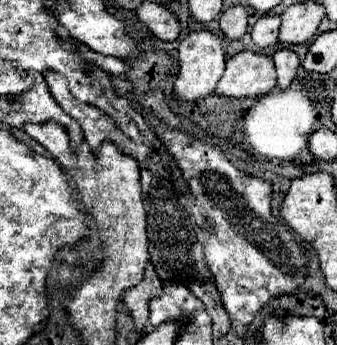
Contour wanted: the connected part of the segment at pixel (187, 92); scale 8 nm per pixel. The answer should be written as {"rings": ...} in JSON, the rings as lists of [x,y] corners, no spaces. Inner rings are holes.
{"rings":[[[209,30],[191,32],[187,38],[181,40],[179,60],[181,60],[181,70],[175,80],[175,98],[181,102],[195,102],[199,98],[205,98],[215,90],[219,78],[223,76],[225,54],[221,48],[221,38]]]}

